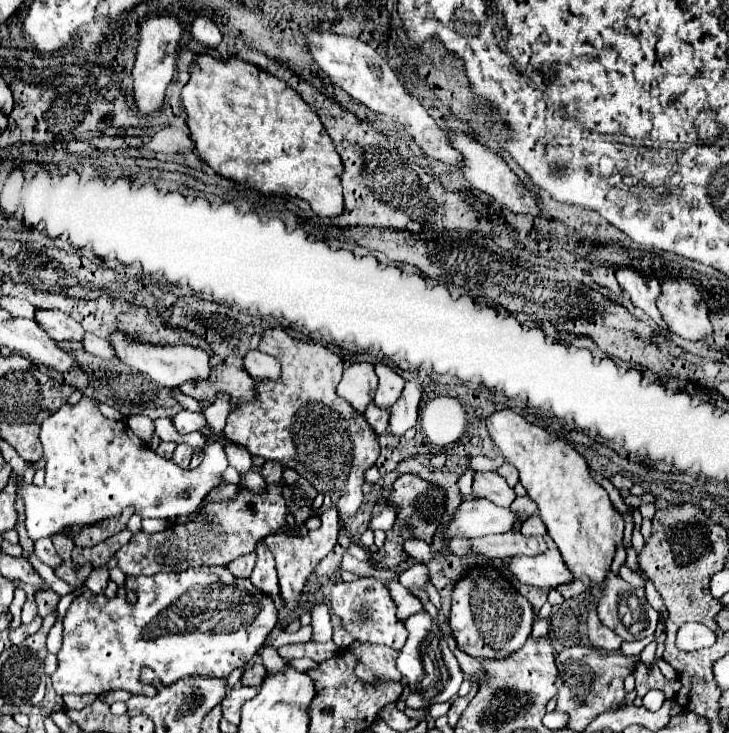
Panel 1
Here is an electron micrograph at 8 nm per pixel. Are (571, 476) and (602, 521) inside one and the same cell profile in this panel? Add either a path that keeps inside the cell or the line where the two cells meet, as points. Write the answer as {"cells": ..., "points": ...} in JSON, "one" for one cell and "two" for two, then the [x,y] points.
{"cells":"one","points":[[583,501]]}

